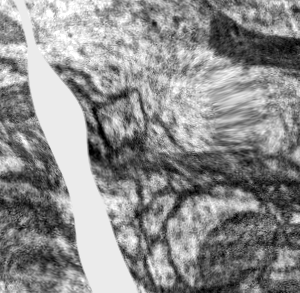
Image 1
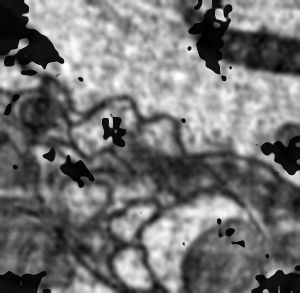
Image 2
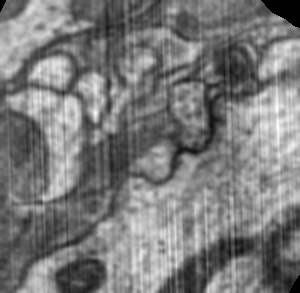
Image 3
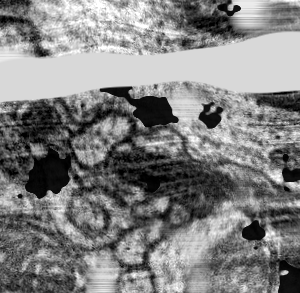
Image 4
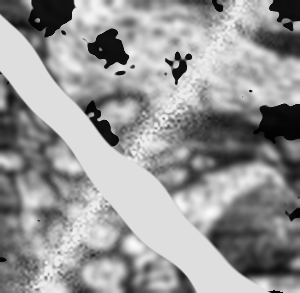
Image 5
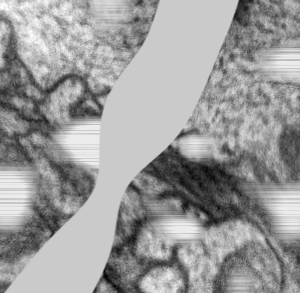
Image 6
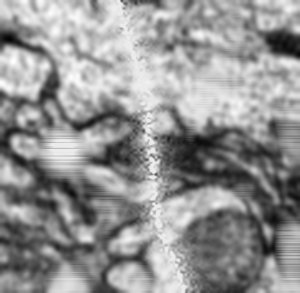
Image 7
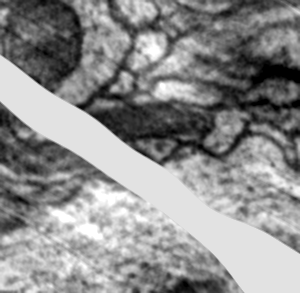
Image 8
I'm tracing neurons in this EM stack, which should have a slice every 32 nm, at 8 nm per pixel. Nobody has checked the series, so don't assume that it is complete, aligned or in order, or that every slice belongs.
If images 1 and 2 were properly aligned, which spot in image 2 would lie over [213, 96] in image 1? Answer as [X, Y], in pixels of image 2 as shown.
[218, 87]

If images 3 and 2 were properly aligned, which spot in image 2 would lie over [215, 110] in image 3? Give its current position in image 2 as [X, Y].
[87, 107]

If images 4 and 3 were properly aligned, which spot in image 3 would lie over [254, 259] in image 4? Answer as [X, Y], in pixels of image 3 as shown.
[16, 186]

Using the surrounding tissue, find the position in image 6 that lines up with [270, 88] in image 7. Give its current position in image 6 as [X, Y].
[285, 96]

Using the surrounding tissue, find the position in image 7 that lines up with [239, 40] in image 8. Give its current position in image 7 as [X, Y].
[46, 205]

